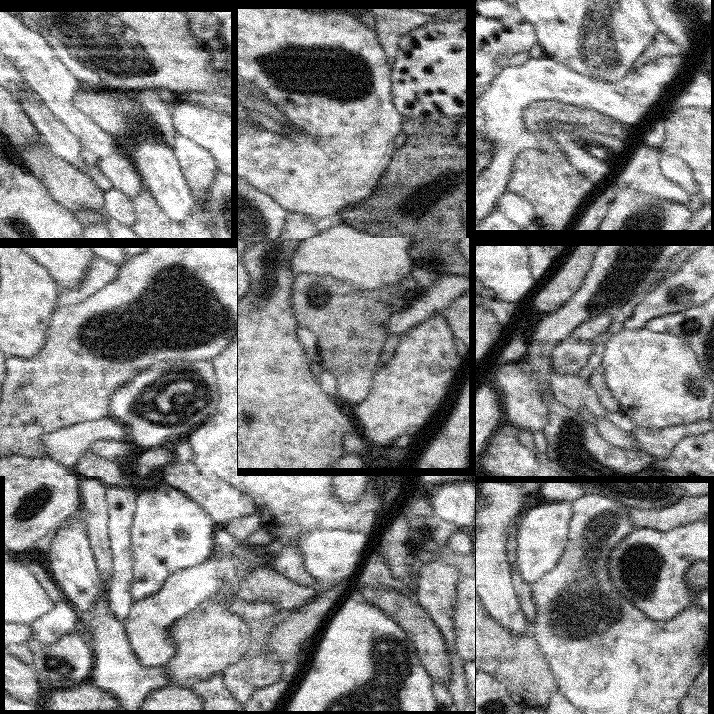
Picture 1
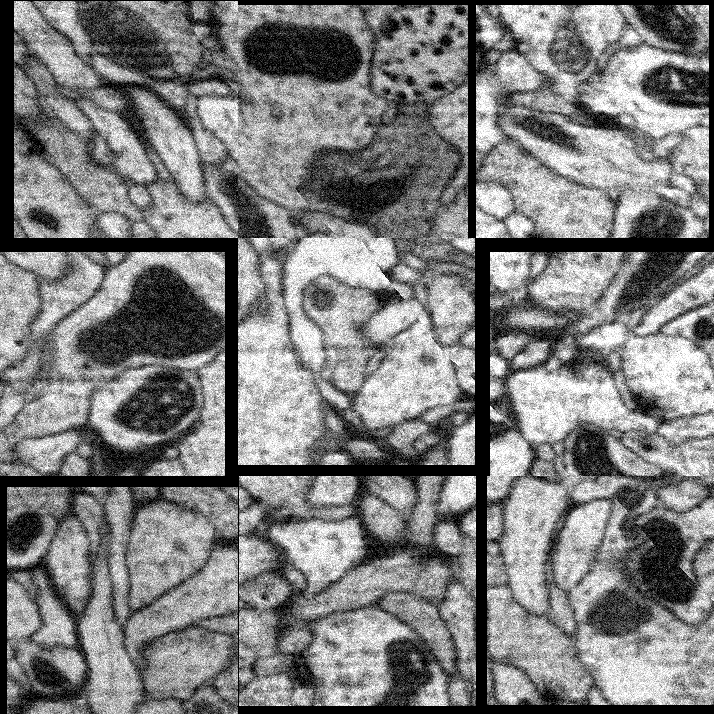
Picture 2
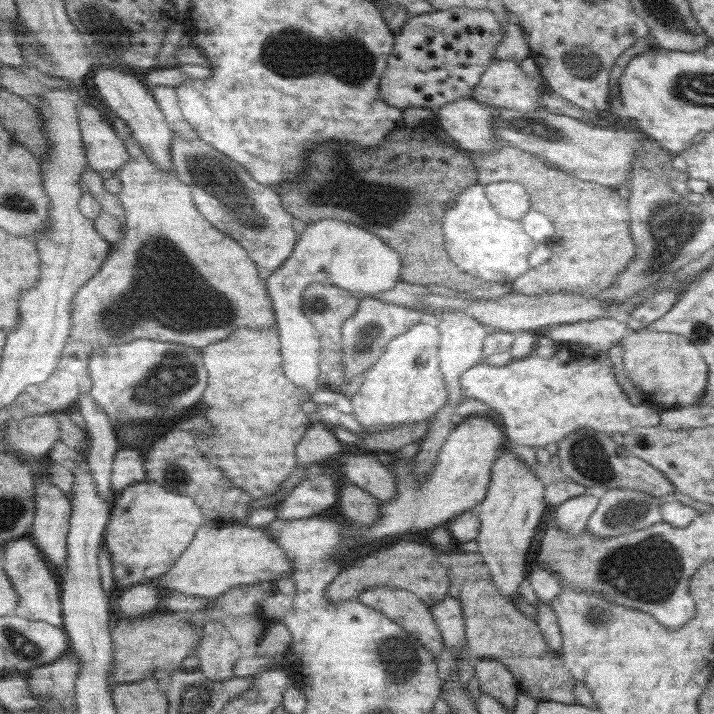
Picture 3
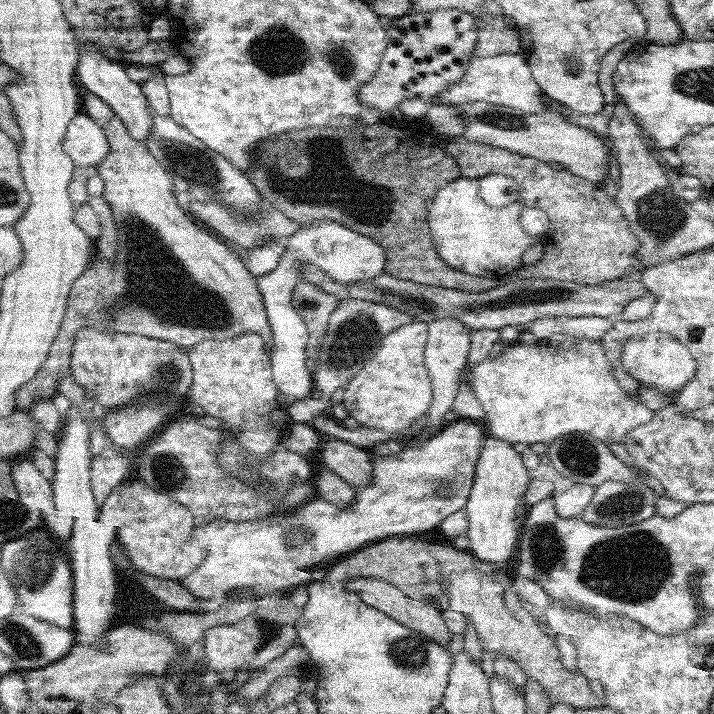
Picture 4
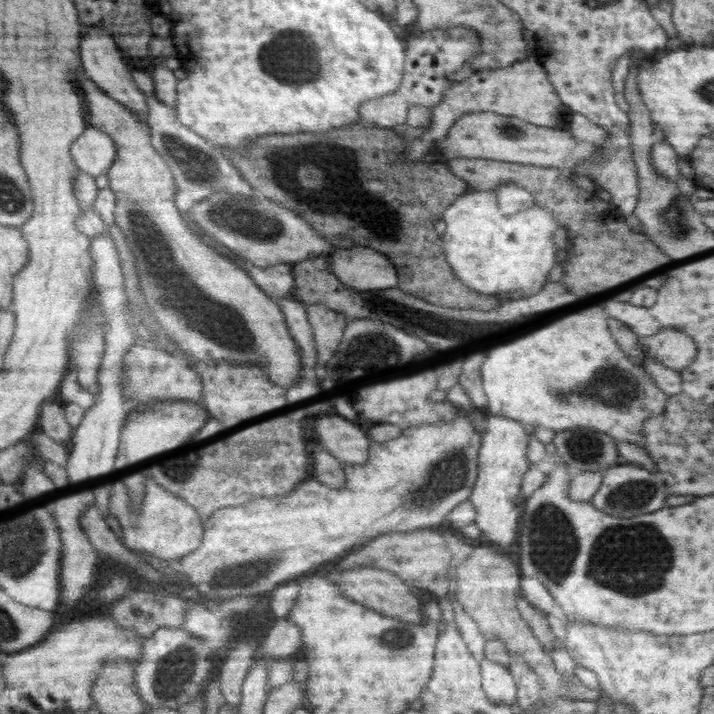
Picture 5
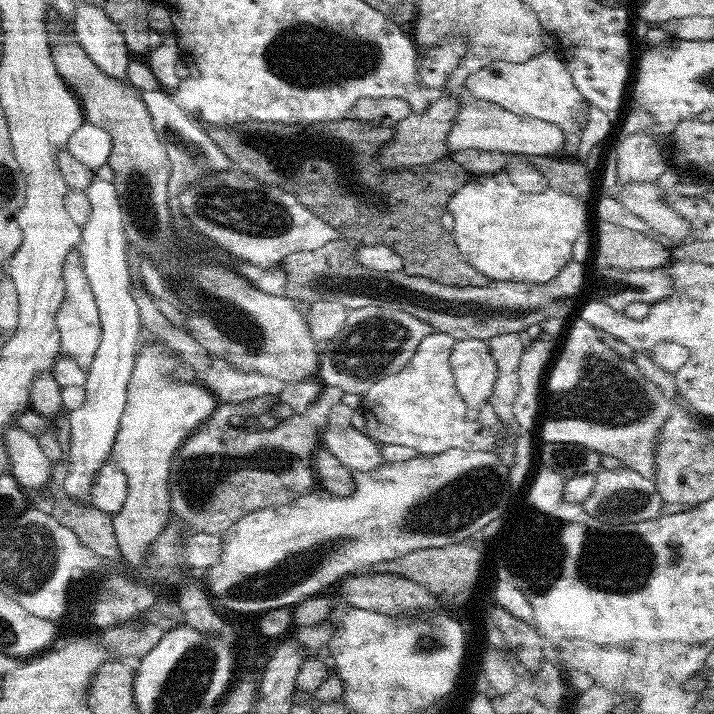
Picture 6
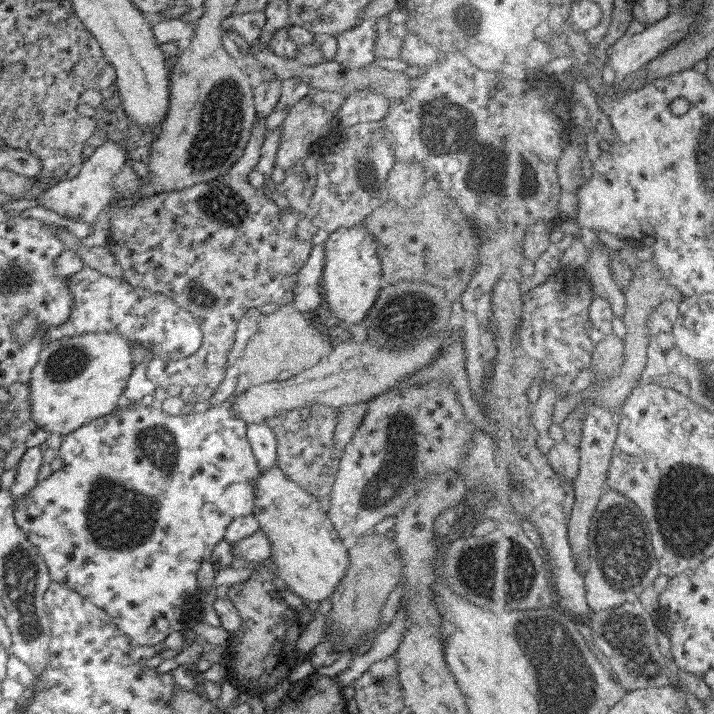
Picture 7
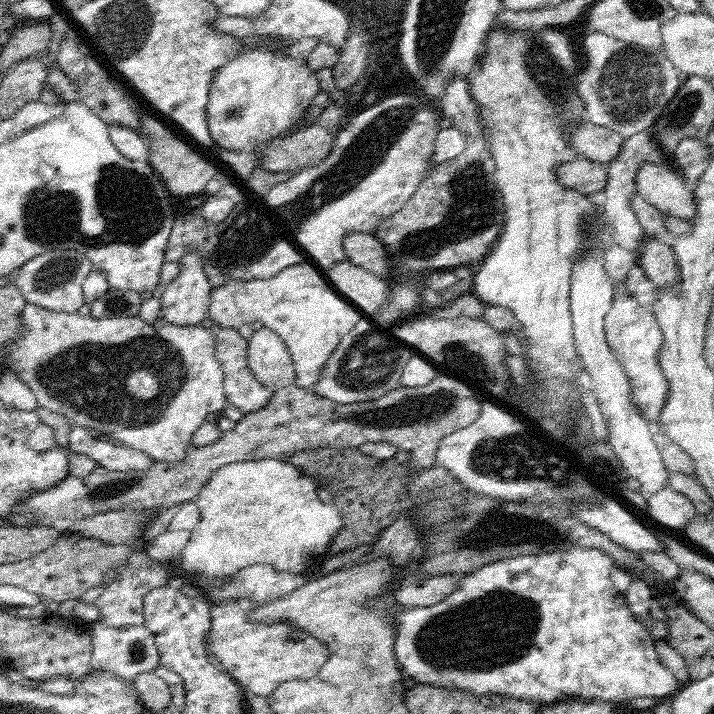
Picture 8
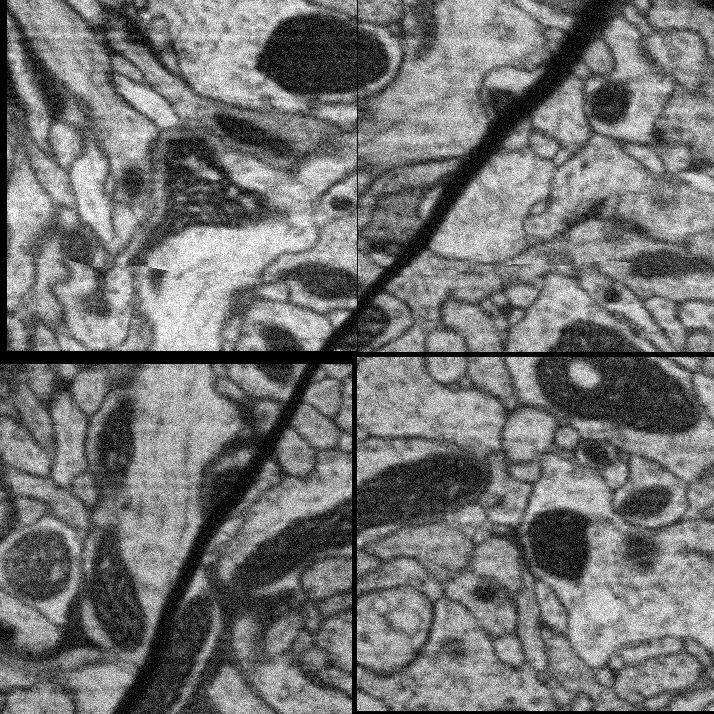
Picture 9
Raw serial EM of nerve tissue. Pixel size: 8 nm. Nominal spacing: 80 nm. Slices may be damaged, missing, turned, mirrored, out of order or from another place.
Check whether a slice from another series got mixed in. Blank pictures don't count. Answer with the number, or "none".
7

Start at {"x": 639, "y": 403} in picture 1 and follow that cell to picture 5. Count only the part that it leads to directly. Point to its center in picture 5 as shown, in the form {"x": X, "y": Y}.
{"x": 675, "y": 350}

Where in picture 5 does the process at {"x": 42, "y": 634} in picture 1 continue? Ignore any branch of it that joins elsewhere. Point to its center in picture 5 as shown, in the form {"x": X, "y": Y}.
{"x": 23, "y": 546}

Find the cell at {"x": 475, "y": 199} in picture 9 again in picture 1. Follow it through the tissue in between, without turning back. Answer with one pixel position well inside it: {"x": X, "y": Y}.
{"x": 503, "y": 262}

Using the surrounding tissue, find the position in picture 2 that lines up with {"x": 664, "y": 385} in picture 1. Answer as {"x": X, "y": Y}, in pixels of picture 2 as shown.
{"x": 678, "y": 387}

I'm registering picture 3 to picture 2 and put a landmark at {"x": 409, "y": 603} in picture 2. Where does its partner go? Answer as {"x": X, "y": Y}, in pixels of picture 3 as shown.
{"x": 400, "y": 602}

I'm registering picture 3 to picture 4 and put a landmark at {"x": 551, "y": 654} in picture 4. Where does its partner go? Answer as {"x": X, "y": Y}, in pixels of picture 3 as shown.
{"x": 541, "y": 651}

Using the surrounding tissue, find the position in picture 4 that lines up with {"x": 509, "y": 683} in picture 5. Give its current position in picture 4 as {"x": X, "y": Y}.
{"x": 521, "y": 690}

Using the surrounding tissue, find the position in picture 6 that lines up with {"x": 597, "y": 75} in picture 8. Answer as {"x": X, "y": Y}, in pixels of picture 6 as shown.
{"x": 54, "y": 573}

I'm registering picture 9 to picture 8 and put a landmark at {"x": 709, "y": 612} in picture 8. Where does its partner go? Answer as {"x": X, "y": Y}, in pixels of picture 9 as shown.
{"x": 94, "y": 13}

